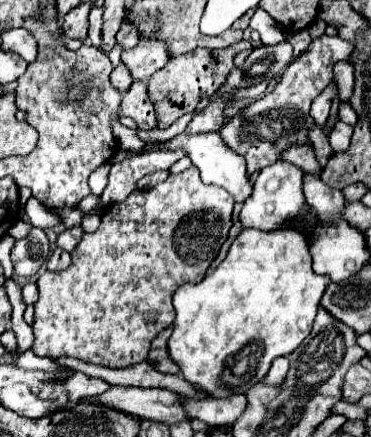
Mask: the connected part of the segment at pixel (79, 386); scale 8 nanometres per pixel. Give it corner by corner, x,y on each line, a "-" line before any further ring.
77,373
71,379
67,379
63,383
63,387
69,393
69,403
75,403
79,399
91,399
95,395
105,393
105,389
107,389
103,379
91,379
91,377
83,375
83,373

